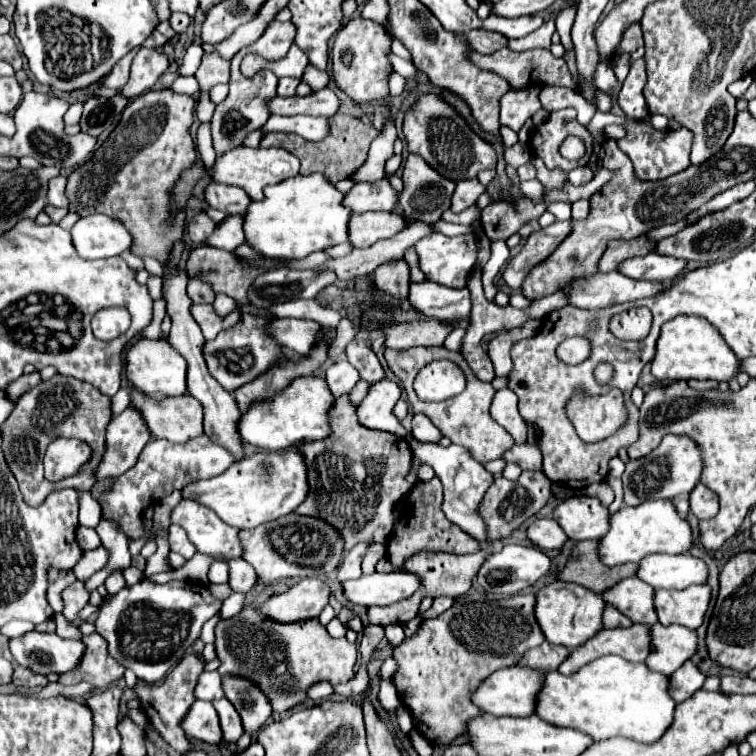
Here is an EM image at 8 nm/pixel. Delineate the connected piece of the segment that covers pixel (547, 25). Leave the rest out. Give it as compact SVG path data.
M550 19L544 22L534 33L530 33L528 37L522 39L510 39L508 41L508 49L514 51L526 51L526 49L546 48L549 49L552 42L552 35L556 32L555 21Z

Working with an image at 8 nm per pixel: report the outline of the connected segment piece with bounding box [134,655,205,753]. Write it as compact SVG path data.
M184 655L182 661L176 664L160 685L150 687L144 681L138 681L138 685L134 687L136 693L138 693L138 697L140 697L140 705L142 705L144 713L146 713L146 717L148 717L148 721L156 727L156 731L162 735L162 739L172 749L176 749L180 753L188 751L188 741L186 741L186 735L184 735L184 731L180 727L180 719L188 713L190 705L196 699L194 697L194 688L204 667L205 661L202 661L200 657L196 657L196 655Z

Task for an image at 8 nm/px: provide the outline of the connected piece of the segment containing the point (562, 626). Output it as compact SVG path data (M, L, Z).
M554 581L546 587L542 587L536 593L536 607L534 615L536 621L552 645L564 645L568 649L574 649L582 643L586 643L592 635L596 635L602 629L602 611L606 603L602 595L592 593L590 589L576 585L576 583L564 583L564 581Z

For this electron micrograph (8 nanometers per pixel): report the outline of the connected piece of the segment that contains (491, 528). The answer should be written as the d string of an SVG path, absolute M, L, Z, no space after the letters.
M522 471L516 481L510 479L496 479L490 489L486 491L486 497L482 501L482 517L488 525L488 537L492 541L508 537L512 531L516 531L526 519L530 519L534 513L538 513L548 499L552 497L552 483L542 471Z

